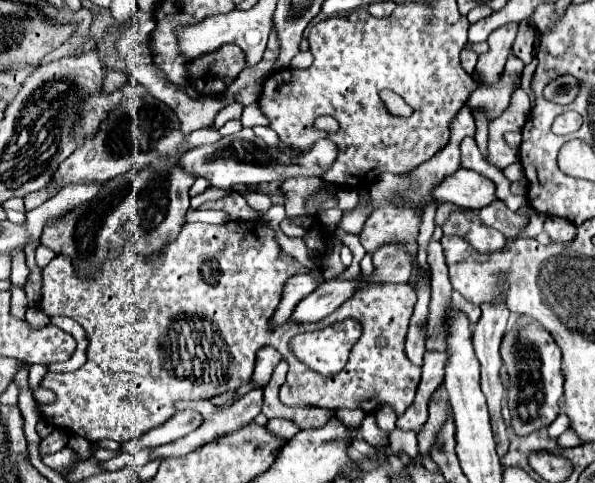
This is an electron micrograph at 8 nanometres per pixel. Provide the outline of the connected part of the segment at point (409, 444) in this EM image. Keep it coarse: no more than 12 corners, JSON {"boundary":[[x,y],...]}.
{"boundary":[[395,429],[389,433],[393,453],[403,449],[419,455],[417,435]]}

